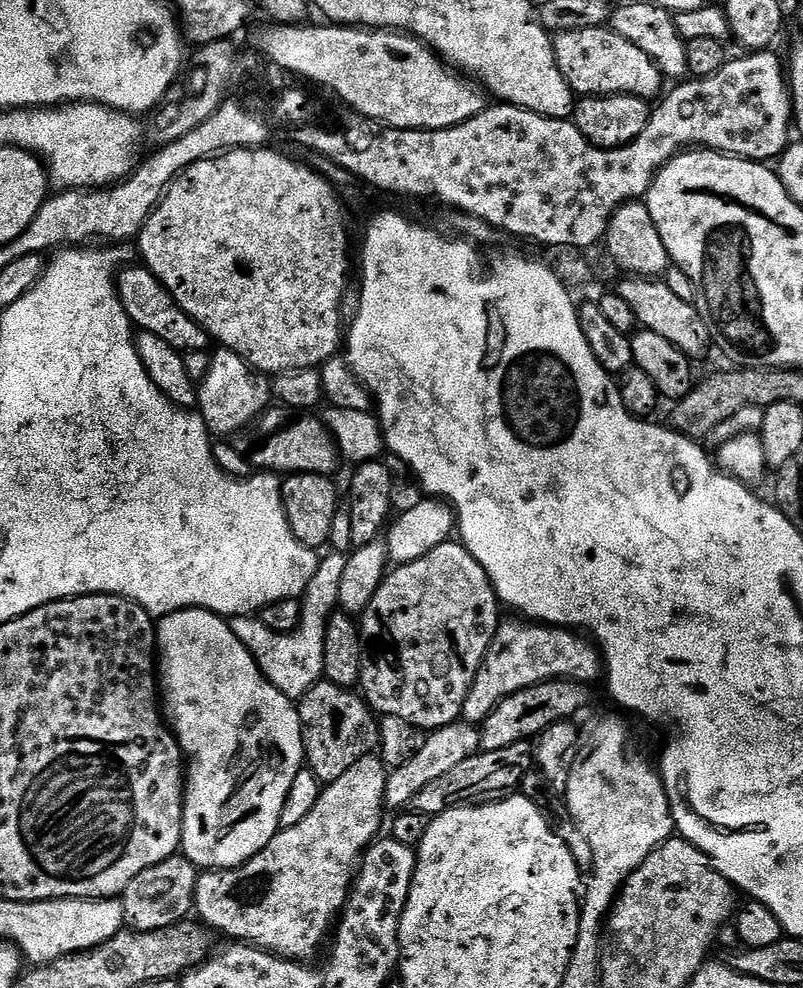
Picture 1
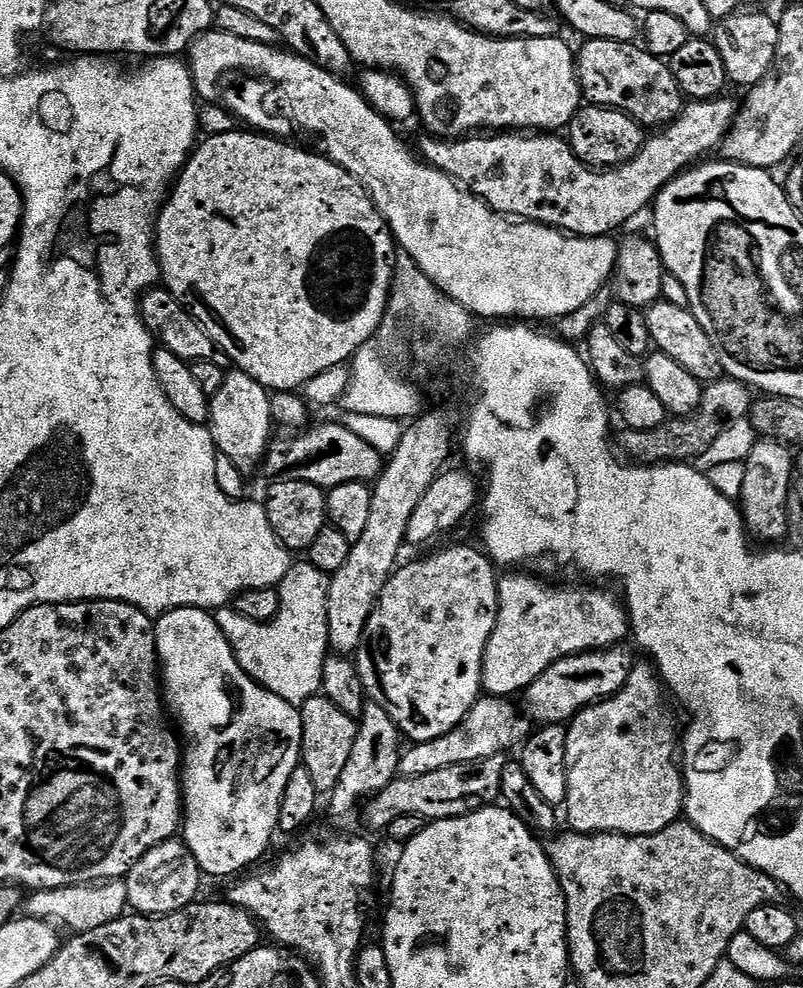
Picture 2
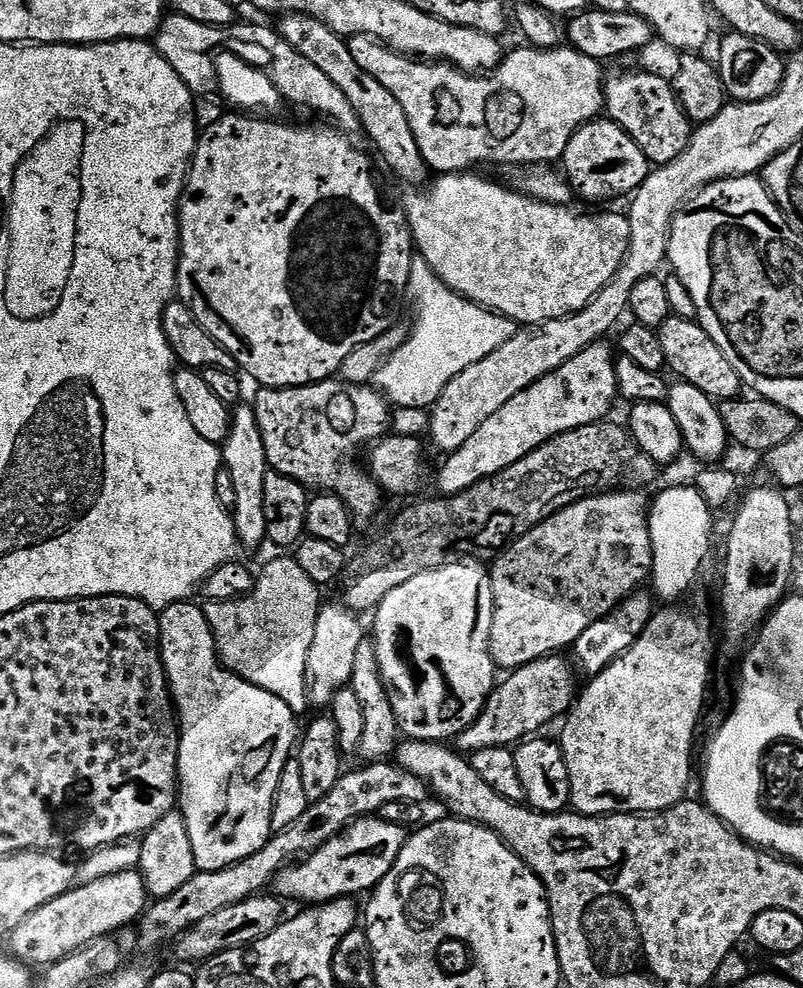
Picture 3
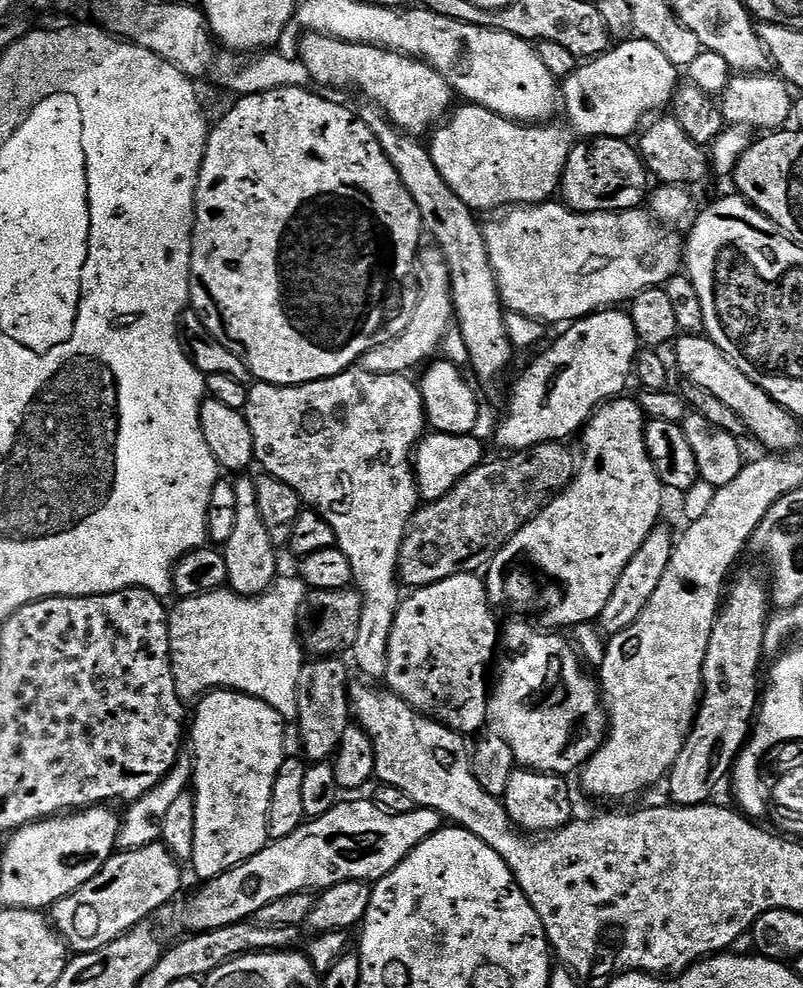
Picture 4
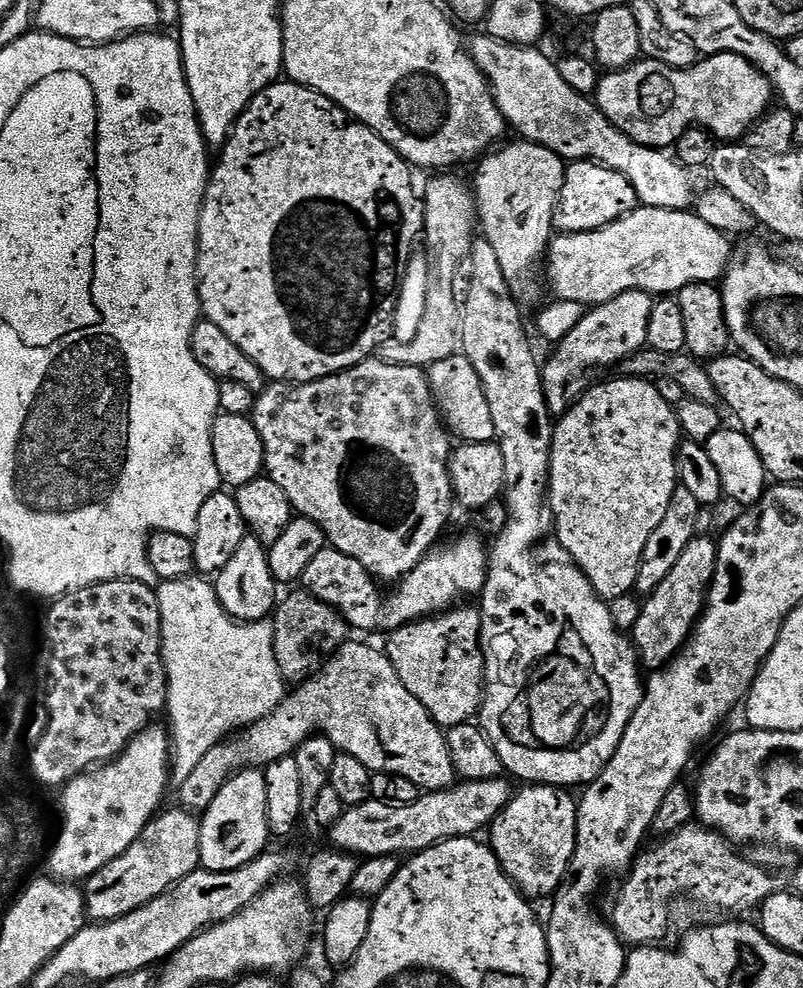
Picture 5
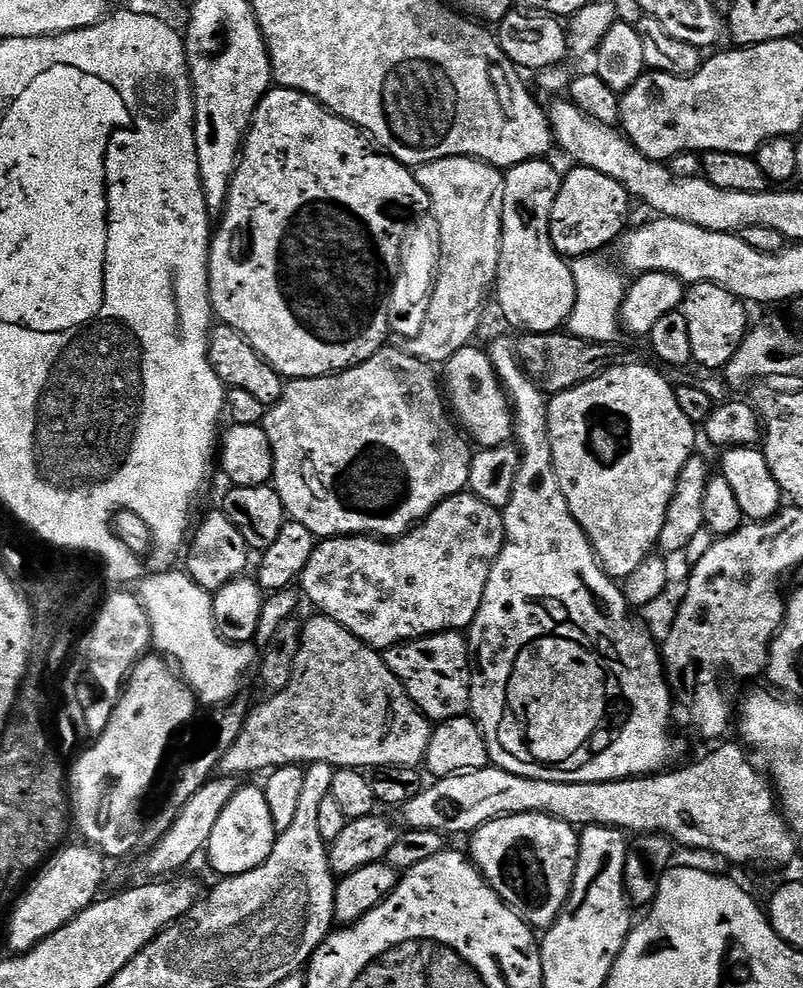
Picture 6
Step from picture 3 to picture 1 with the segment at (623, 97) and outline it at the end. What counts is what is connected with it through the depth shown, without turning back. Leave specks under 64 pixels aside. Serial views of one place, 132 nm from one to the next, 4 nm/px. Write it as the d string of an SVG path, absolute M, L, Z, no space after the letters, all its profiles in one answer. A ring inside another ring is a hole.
M611 27L561 32L555 37L552 49L562 78L566 78L577 97L637 96L652 102L661 95L662 77L656 63L646 58L634 42L626 42L626 38L612 31Z

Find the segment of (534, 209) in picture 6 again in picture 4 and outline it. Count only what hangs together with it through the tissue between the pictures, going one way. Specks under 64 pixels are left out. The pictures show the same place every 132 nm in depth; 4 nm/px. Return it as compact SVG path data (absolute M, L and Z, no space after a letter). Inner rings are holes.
M465 103L460 107L464 108L457 107L431 133L430 151L438 174L446 178L446 186L450 186L473 213L543 204L557 195L570 151L566 129L518 124L479 104Z

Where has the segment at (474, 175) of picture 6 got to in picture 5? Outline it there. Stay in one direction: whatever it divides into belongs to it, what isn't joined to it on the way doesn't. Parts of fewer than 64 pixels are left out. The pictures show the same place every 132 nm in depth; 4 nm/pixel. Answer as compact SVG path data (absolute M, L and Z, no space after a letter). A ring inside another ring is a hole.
M436 174L425 188L422 188L422 199L424 201L424 231L422 233L423 243L428 243L426 253L429 266L429 289L426 290L426 310L423 311L422 322L419 323L418 334L409 344L393 343L385 347L382 352L383 359L389 360L391 364L402 366L414 366L415 368L427 369L429 364L442 362L446 358L457 355L461 351L460 342L460 313L461 305L458 303L458 292L456 296L456 271L467 261L468 251L472 248L474 239L474 225L477 223L476 202L474 193L467 183L464 184L456 174Z

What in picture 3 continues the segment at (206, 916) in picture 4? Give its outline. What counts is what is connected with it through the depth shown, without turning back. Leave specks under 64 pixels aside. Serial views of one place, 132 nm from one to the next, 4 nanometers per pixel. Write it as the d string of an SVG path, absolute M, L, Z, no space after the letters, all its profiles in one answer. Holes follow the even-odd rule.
M379 815L365 816L363 820L356 820L345 832L340 832L333 840L326 842L314 854L299 861L295 866L289 866L276 877L274 892L277 897L289 896L292 900L308 900L309 905L324 904L328 900L337 900L340 896L355 897L356 892L371 893L376 885L390 874L402 846L408 841L409 833L405 825L391 824L389 820L381 820Z

